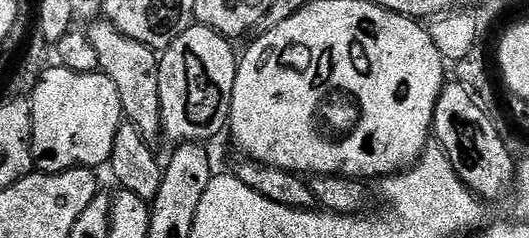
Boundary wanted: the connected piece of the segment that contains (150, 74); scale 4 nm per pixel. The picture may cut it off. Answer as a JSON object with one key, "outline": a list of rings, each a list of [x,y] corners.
{"outline":[[[97,18],[90,28],[87,28],[87,34],[91,38],[91,46],[95,46],[95,54],[99,54],[99,71],[111,82],[115,82],[115,90],[119,90],[119,100],[125,111],[124,119],[143,134],[143,138],[149,144],[156,145],[157,139],[162,139],[161,130],[161,103],[159,102],[159,66],[161,61],[158,53],[154,49],[143,46],[143,42],[135,42],[135,38],[127,38],[111,22],[104,18]]]}

